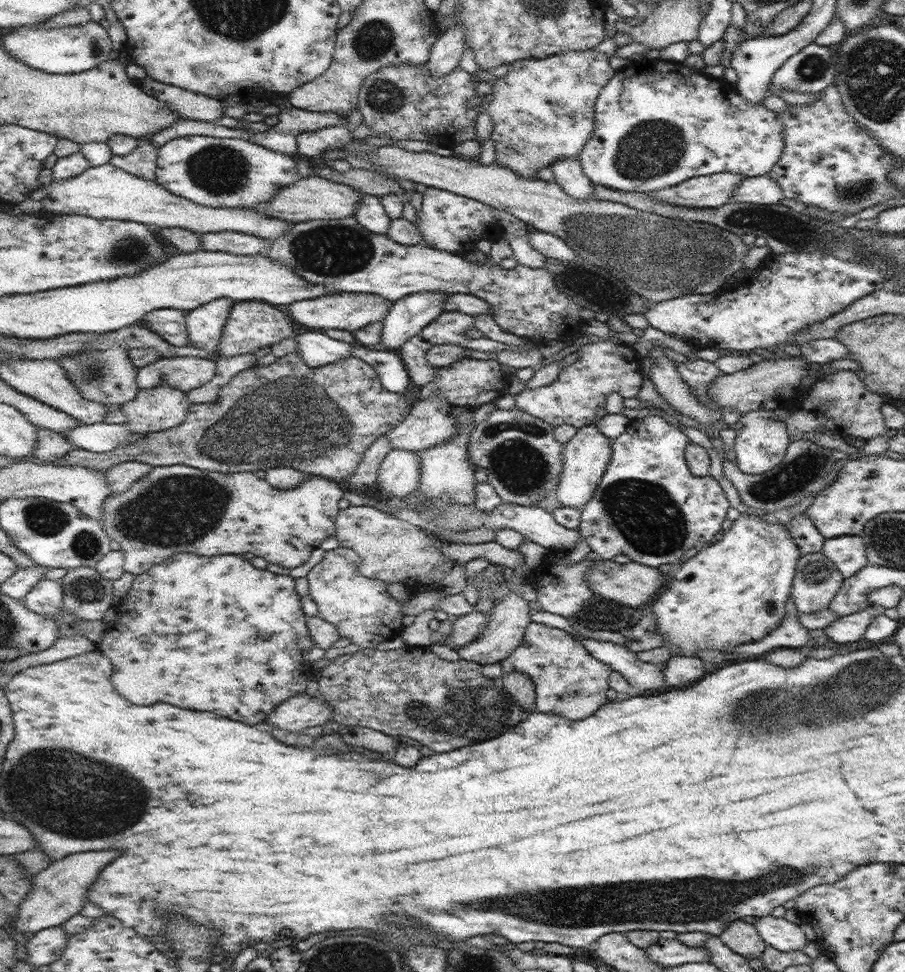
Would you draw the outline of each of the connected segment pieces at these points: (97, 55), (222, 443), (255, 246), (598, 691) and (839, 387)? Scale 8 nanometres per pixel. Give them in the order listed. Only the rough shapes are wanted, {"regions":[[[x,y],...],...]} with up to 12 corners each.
{"regions":[[[99,22],[29,24],[3,48],[51,74],[107,62],[113,42]],[[359,358],[233,376],[139,446],[73,450],[345,480],[411,412]],[[241,232],[199,234],[207,252],[259,254],[269,240]],[[531,622],[509,654],[535,710],[585,720],[609,666],[567,632]],[[853,370],[803,394],[801,414],[785,420],[799,434],[879,438],[887,432],[881,396]]]}

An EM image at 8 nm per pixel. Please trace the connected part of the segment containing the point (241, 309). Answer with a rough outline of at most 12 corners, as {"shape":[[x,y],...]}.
{"shape":[[235,302],[223,358],[253,354],[293,336],[293,322],[265,302]]}

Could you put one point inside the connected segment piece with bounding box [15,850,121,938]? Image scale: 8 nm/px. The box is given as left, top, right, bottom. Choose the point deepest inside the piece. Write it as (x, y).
(62, 889)

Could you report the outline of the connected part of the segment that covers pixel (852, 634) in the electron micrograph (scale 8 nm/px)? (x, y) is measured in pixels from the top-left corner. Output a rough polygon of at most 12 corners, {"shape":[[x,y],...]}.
{"shape":[[869,606],[841,616],[823,636],[839,646],[855,644],[883,608]]}

